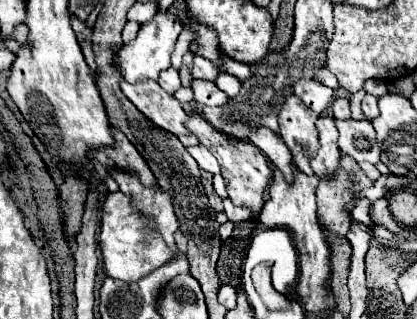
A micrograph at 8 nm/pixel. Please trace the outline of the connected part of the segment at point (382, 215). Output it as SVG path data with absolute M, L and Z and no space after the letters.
M379 198L379 200L375 200L373 204L371 204L371 220L375 222L375 224L379 224L379 226L385 226L387 230L391 230L393 234L401 234L401 226L393 220L393 216L391 216L391 212L389 212L389 204L387 204L387 198Z

